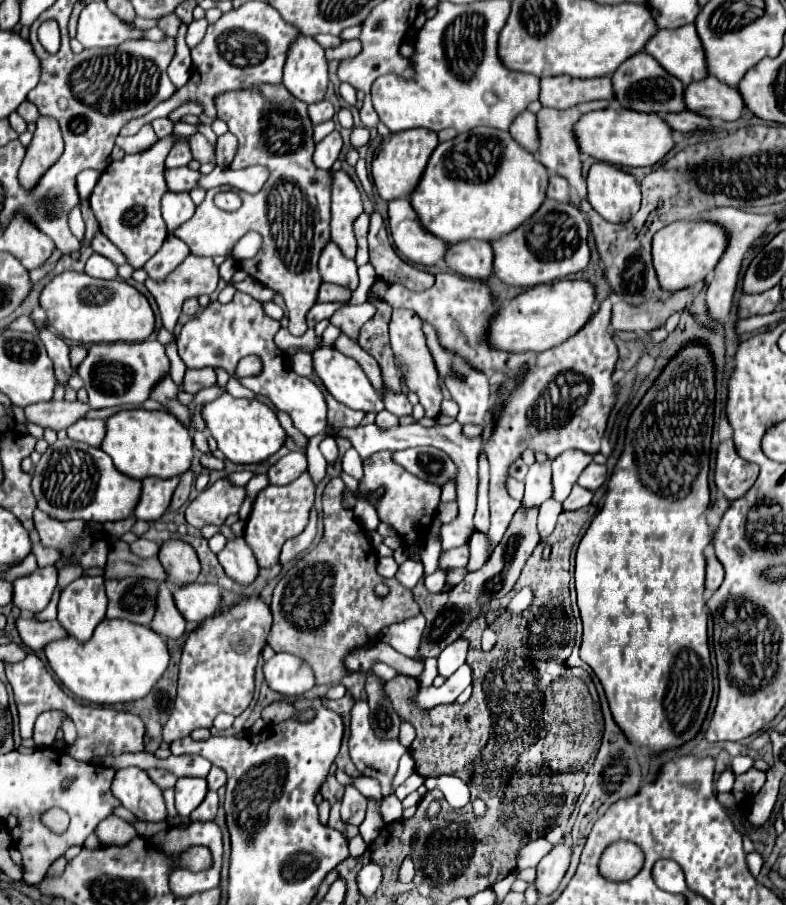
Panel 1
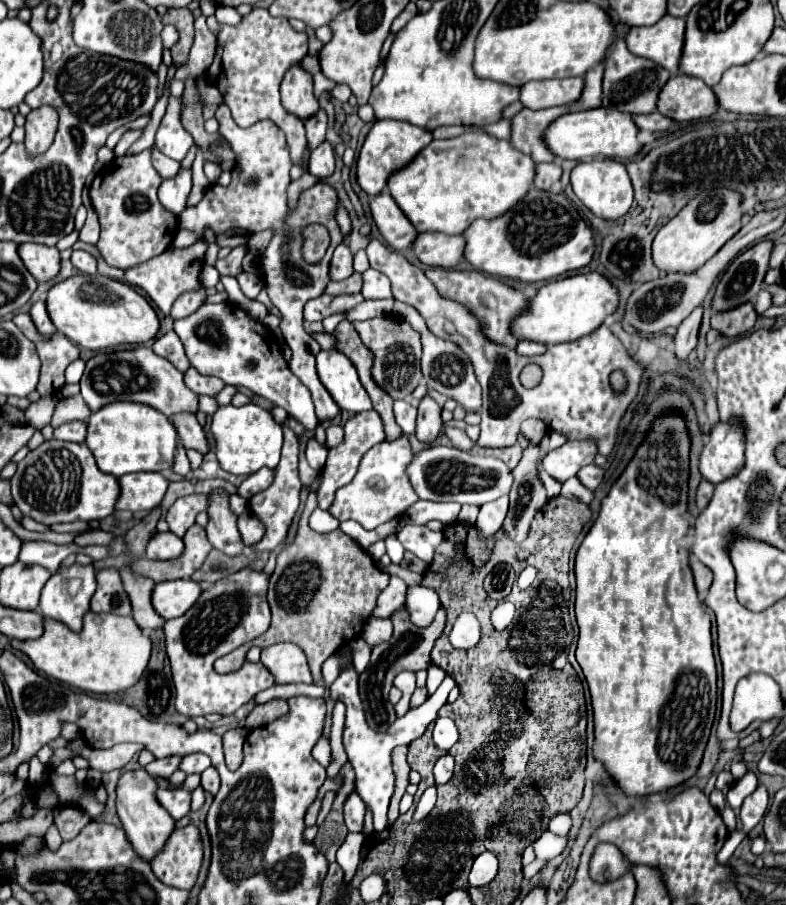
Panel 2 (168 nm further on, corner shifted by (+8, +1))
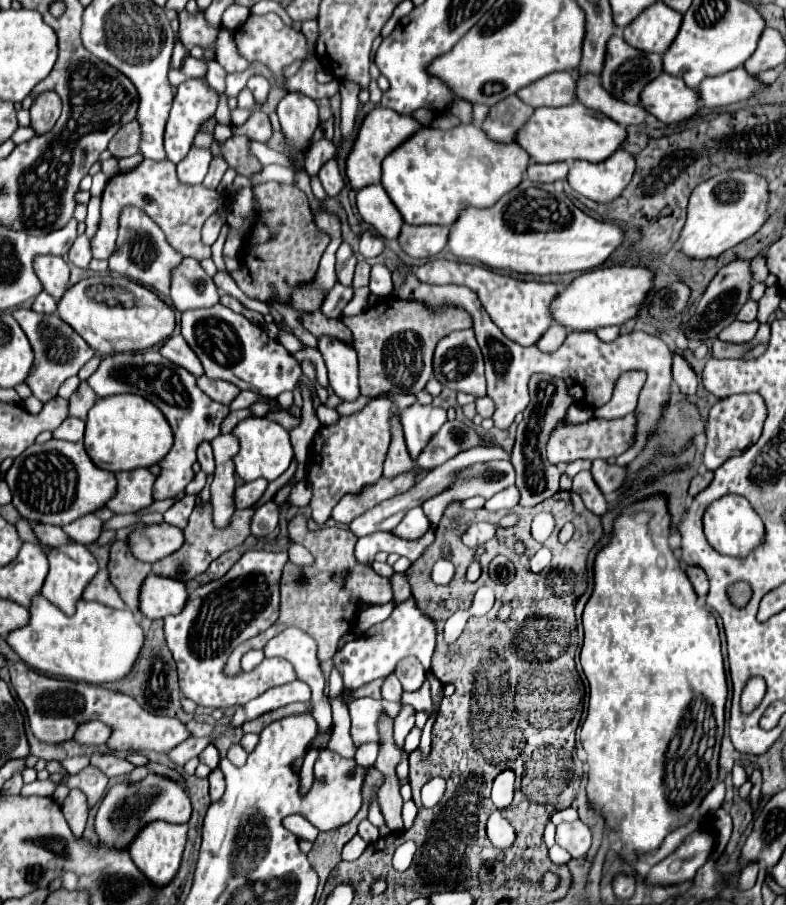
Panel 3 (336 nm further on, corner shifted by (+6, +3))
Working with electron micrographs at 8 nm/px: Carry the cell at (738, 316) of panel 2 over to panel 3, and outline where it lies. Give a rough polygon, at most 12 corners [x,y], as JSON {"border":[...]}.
{"border":[[718,339],[712,343],[714,359],[742,357],[756,343],[730,345]]}

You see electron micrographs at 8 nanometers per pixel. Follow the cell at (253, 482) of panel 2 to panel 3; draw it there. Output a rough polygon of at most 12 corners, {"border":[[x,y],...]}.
{"border":[[264,479],[244,483],[234,493],[236,509],[252,507],[266,491]]}

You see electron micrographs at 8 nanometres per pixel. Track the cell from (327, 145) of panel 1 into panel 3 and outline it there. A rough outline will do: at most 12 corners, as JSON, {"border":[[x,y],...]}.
{"border":[[334,159],[322,167],[322,187],[328,197],[338,197],[344,189]]}

